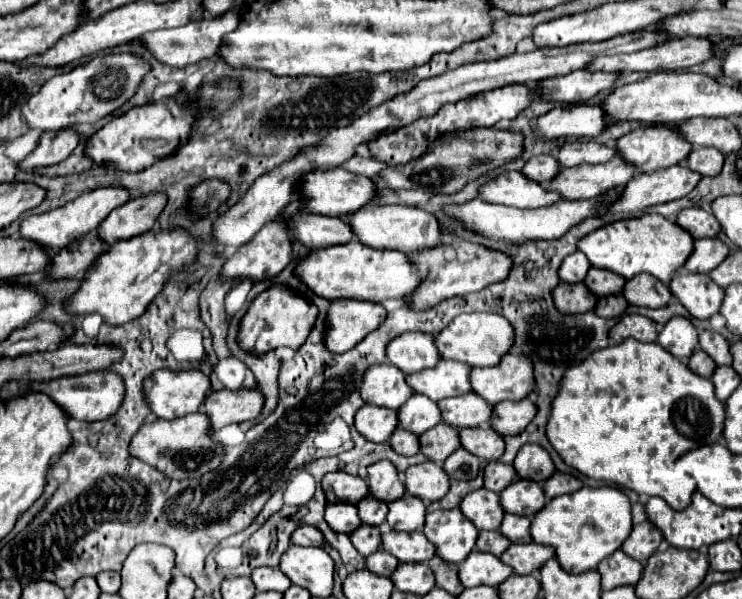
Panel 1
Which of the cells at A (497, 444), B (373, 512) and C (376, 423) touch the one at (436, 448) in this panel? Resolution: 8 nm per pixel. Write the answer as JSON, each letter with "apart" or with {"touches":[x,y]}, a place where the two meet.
{"A":{"touches":[458,438]},"B":"apart","C":"apart"}

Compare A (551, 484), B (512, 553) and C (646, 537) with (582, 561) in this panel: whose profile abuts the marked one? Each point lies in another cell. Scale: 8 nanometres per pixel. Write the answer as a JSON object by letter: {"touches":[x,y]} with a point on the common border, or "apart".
{"A":{"touches":[566,493]},"B":{"touches":[545,544]},"C":{"touches":[627,537]}}

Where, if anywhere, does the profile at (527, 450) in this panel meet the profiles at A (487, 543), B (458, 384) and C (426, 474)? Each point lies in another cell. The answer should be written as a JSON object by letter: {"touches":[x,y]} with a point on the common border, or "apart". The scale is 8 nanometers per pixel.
{"A":"apart","B":"apart","C":"apart"}

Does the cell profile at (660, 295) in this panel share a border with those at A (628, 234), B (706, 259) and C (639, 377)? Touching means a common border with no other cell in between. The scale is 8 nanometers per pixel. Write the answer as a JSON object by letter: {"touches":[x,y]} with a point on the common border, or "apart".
{"A":{"touches":[651,275]},"B":"apart","C":"apart"}

